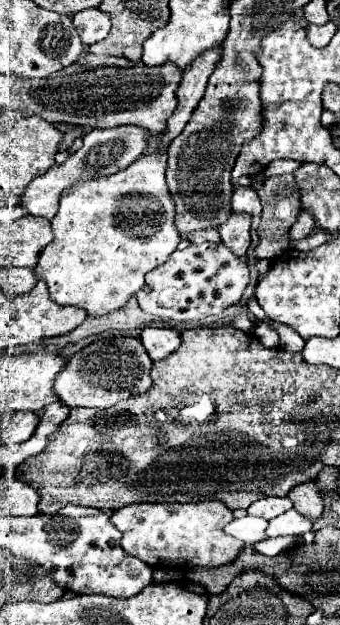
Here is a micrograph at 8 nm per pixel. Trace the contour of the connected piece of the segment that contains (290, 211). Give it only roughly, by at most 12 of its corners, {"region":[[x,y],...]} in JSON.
{"region":[[292,173],[258,189],[258,259],[280,257],[302,211]]}

